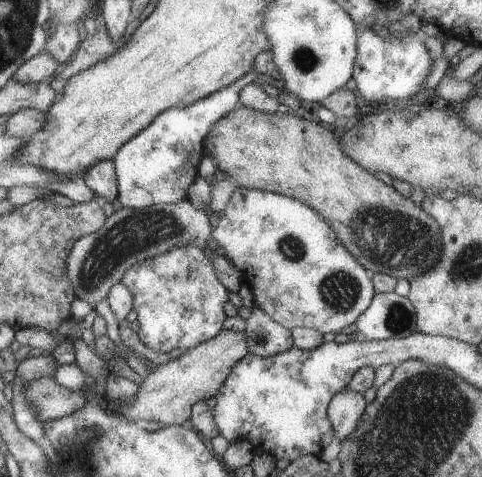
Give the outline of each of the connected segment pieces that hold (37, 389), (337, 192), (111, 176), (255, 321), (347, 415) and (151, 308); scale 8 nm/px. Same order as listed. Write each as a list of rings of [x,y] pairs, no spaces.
[[[42,377],[28,381],[26,400],[34,404],[36,418],[46,423],[80,410],[91,398],[83,388],[67,390],[53,377]]]
[[[239,105],[214,122],[205,139],[205,147],[208,147],[211,159],[218,166],[218,173],[233,177],[239,186],[285,195],[318,210],[322,218],[334,226],[338,240],[366,270],[409,281],[436,266],[444,252],[438,220],[428,216],[411,198],[402,196],[396,188],[381,182],[366,168],[348,158],[346,152],[342,152],[341,142],[333,136],[332,128],[326,125],[308,122],[289,112],[262,113]]]
[[[113,160],[97,162],[85,172],[83,180],[100,202],[112,203],[117,199],[117,174]]]
[[[256,306],[246,319],[244,338],[248,352],[254,356],[273,356],[294,347],[291,330],[275,322]]]
[[[349,387],[338,392],[327,409],[334,437],[337,437],[340,442],[346,440],[356,430],[366,406],[364,393],[358,394]]]
[[[194,246],[174,247],[158,257],[140,263],[132,262],[121,284],[133,295],[133,306],[140,322],[139,338],[149,350],[156,353],[170,353],[176,348],[188,351],[202,342],[208,342],[223,330],[229,291],[218,279],[213,256],[207,250]]]

